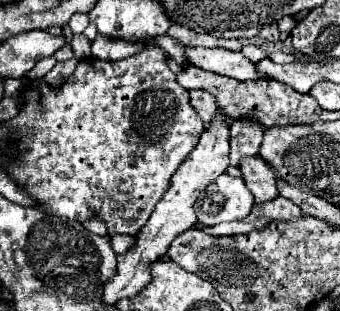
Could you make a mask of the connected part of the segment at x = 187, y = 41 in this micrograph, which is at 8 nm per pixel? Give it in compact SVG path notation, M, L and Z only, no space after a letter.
M173 24L169 30L167 30L169 36L177 38L179 42L183 42L185 46L205 46L205 48L227 48L227 50L241 50L243 44L241 40L225 40L225 38L215 38L211 34L205 34L205 32L195 32L187 26L179 26L179 24Z

